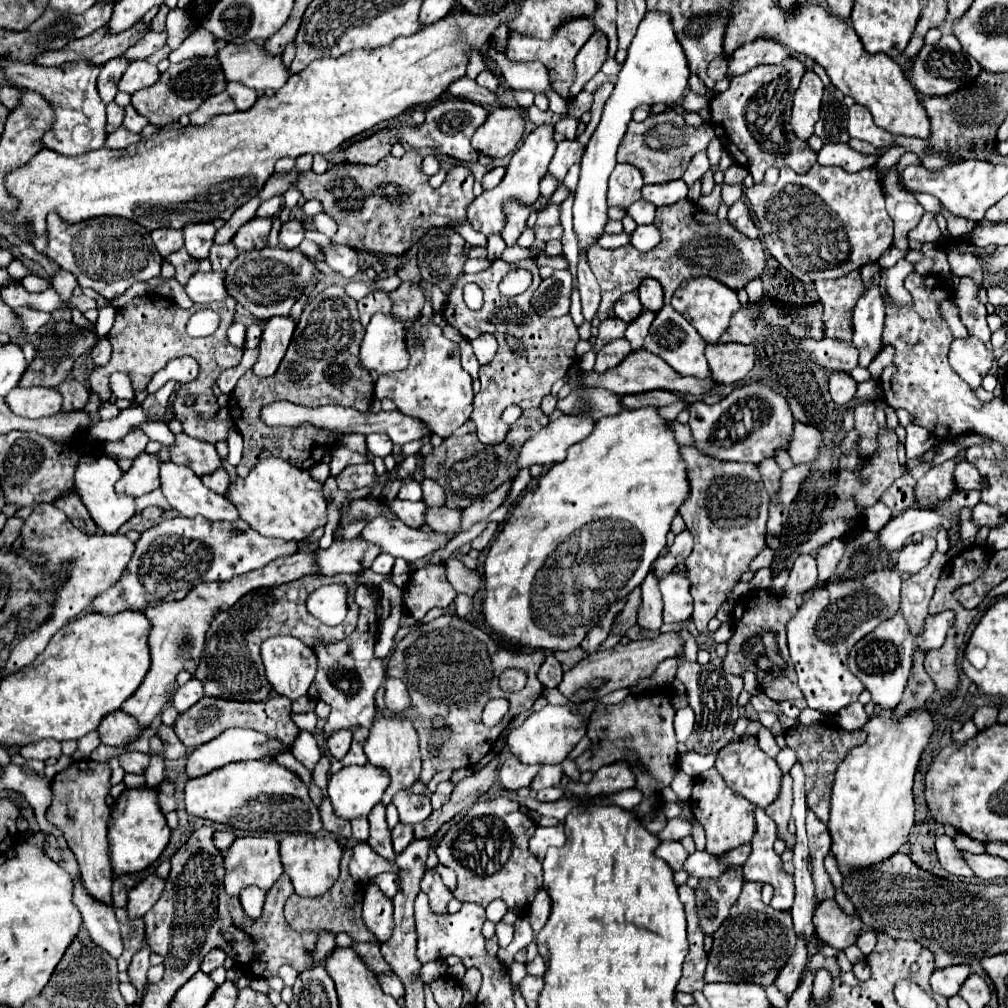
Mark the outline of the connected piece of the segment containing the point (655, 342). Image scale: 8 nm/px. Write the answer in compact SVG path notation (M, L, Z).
M665 306L653 320L649 328L649 336L645 338L645 350L661 356L673 370L677 370L683 376L693 376L693 378L707 378L711 376L707 360L705 360L705 346L707 342L699 336L699 332L681 316L675 312L673 306Z

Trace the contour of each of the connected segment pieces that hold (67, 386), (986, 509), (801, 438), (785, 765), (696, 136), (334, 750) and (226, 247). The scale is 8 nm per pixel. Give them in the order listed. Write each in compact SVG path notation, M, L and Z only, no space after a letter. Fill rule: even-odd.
M67 378L65 382L61 382L57 386L57 390L61 392L63 396L63 410L65 412L71 412L71 410L81 410L85 404L87 404L87 398L89 398L89 390L73 380L73 378Z
M979 502L975 508L971 508L971 522L977 524L979 528L983 528L983 526L997 528L1003 522L1007 522L1007 516L997 506L989 506L985 502Z
M795 422L793 440L789 446L789 456L795 464L813 462L819 456L821 448L821 432L813 426L805 426L801 422Z
M783 748L779 754L777 754L777 764L779 764L779 768L781 768L781 772L785 774L785 772L789 772L791 770L791 766L797 762L797 758L795 758L795 752L791 750L791 748Z
M667 110L661 114L647 116L643 122L631 120L627 126L627 134L619 144L617 162L631 164L641 170L645 184L659 184L659 182L671 182L683 176L685 168L689 166L689 160L697 154L707 150L709 142L715 138L711 124L701 126L689 126L685 124L683 116L675 110Z
M339 730L339 732L333 732L333 736L327 738L327 750L333 758L341 760L347 752L349 752L349 746L351 746L351 730Z
M227 242L227 244L213 244L211 248L211 254L209 254L209 260L211 260L211 266L215 272L219 270L225 270L233 258L237 258L239 250L235 248L235 244Z

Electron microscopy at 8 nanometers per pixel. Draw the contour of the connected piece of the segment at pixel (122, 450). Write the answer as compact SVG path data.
M137 430L137 432L129 434L129 436L125 436L123 440L105 442L103 444L103 452L107 456L119 456L119 458L123 456L123 458L131 458L133 460L137 454L141 454L145 450L147 442L149 442L147 434L141 432L141 430Z

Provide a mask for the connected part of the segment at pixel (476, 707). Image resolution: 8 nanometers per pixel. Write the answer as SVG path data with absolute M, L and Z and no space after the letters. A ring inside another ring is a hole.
M459 616L435 618L433 622L421 624L415 632L407 634L395 646L387 660L387 676L403 680L413 700L413 706L409 706L407 714L409 718L413 718L419 732L419 750L423 760L419 780L427 784L441 770L473 768L475 764L479 764L479 760L493 750L497 736L503 730L503 726L487 728L481 722L483 706L493 698L505 698L509 700L509 716L531 710L539 690L543 688L537 680L537 670L541 668L543 660L545 654L541 650L535 650L531 654L513 652L497 638ZM507 668L521 668L527 672L527 686L521 692L507 694L499 688L499 674ZM435 716L445 718L451 728L451 736L437 758L429 754L429 740L433 736L431 720Z

